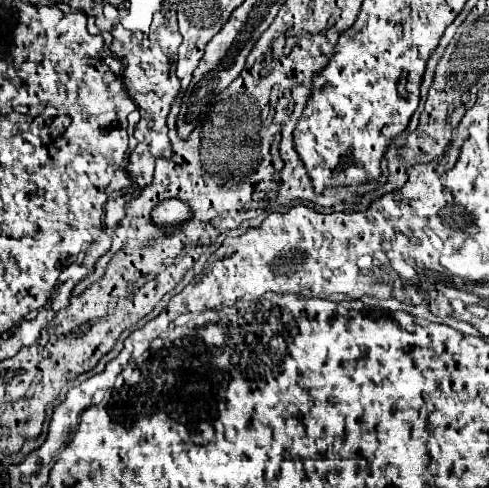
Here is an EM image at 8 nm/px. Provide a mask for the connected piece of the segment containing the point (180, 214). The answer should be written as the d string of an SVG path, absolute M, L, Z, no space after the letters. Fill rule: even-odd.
M165 200L155 208L155 212L151 216L153 216L155 224L165 226L167 230L173 230L183 220L189 218L189 208L185 208L185 204L181 204L181 200Z

